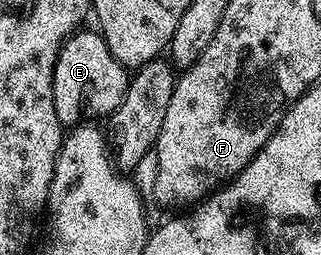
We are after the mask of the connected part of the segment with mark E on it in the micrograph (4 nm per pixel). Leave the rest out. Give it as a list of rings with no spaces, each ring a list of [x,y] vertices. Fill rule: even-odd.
[[[78,29],[64,40],[54,66],[52,97],[56,105],[56,117],[63,125],[94,121],[90,119],[97,115],[109,117],[120,105],[120,101],[124,101],[126,86],[130,84],[127,68],[116,61],[116,57],[112,57],[104,37],[97,30],[84,30]]]

